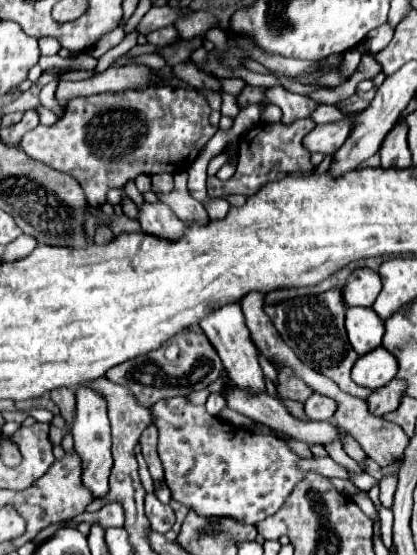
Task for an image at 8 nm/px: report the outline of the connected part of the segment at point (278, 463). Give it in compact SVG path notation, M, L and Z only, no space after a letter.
M185 397L157 401L151 411L159 429L159 457L163 461L171 497L199 515L233 517L255 525L283 505L285 497L307 471L349 479L349 471L329 455L301 459L281 439L255 435L243 427L231 425L209 415L203 405L191 405Z

